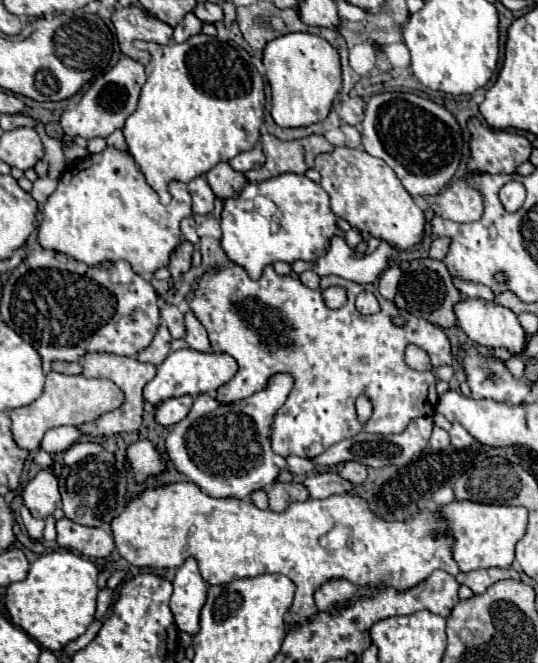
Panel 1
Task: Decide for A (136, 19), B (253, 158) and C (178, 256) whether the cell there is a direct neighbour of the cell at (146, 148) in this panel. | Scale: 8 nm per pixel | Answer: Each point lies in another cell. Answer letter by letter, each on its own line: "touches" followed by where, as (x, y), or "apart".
A: touches (157, 43)
B: touches (243, 151)
C: apart

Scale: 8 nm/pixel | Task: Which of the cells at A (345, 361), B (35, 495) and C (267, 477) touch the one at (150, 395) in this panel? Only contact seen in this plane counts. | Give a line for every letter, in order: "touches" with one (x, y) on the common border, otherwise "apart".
A: touches (235, 367)
B: apart
C: touches (202, 393)

